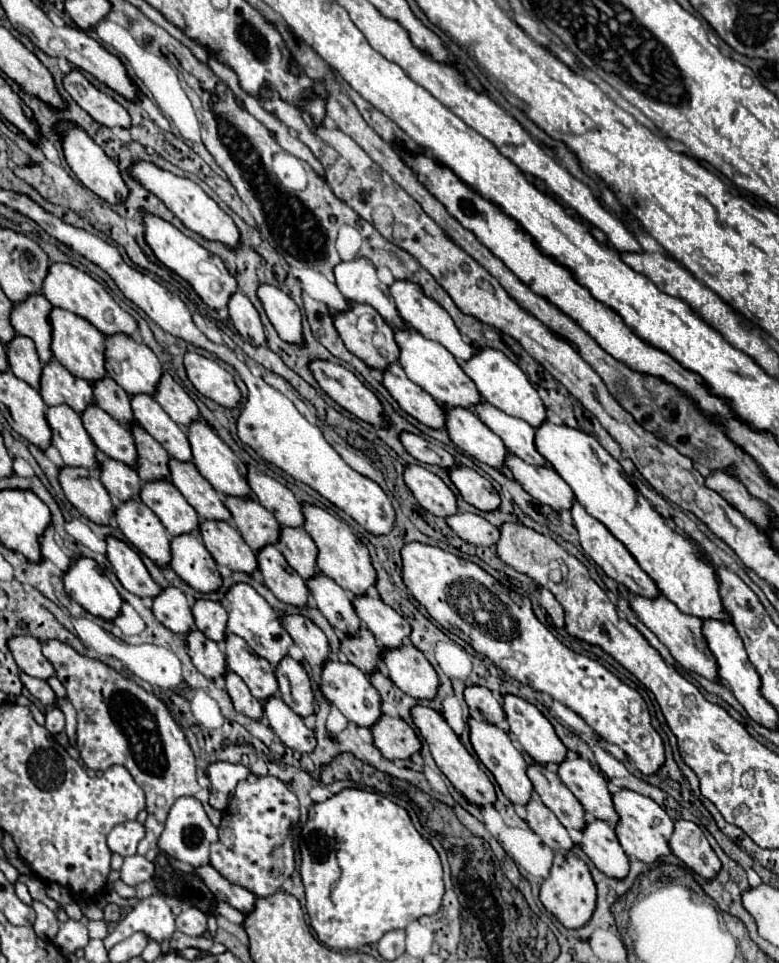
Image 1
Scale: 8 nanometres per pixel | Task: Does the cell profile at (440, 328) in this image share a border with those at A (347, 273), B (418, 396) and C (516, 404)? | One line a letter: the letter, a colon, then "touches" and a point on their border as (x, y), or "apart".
A: touches (395, 305)
B: apart
C: touches (467, 359)

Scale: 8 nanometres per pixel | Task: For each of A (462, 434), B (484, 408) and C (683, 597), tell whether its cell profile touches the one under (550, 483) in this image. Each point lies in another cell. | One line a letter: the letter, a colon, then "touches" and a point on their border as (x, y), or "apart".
A: touches (502, 461)
B: touches (524, 459)
C: touches (563, 480)

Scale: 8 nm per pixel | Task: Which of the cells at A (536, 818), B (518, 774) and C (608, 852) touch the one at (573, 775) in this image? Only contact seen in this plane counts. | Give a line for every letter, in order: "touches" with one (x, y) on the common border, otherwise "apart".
A: apart
B: apart
C: touches (606, 821)

